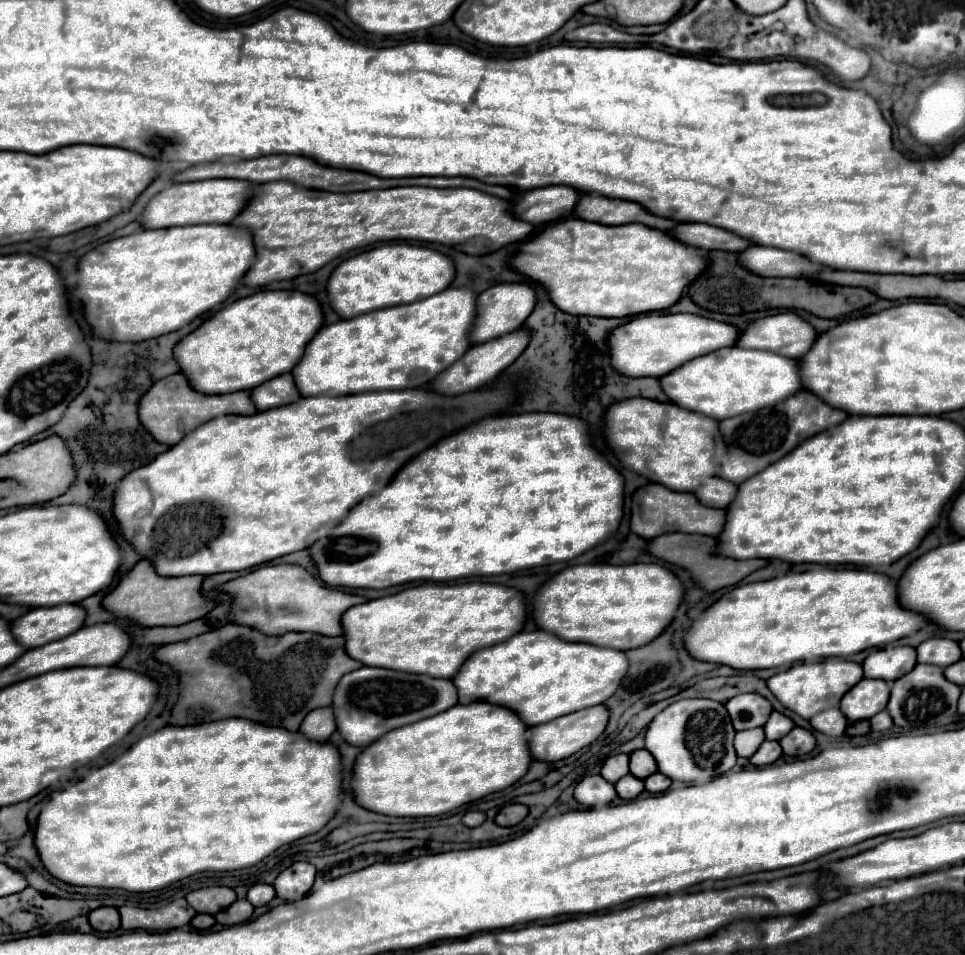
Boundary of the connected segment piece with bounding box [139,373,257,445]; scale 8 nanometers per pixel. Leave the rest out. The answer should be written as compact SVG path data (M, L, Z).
M175 373L153 383L153 387L141 397L141 405L139 405L141 423L145 423L147 431L157 441L167 445L177 445L185 435L189 435L199 425L207 423L213 417L229 415L229 413L235 413L235 415L257 413L257 407L251 399L251 391L237 391L229 395L205 395L195 391L183 373Z

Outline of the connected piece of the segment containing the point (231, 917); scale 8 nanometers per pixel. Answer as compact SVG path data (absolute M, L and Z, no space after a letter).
M241 899L241 901L235 901L231 907L219 911L215 915L215 919L221 925L237 925L237 923L249 921L251 913L253 913L253 905L249 901L245 901L245 899Z

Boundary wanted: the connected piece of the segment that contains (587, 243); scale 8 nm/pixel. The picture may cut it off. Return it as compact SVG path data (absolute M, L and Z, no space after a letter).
M581 219L561 221L547 227L519 249L513 267L543 283L551 301L571 315L629 317L663 311L675 305L685 287L701 275L707 251L681 247L669 239L667 231L657 231L639 223L625 227L605 227Z

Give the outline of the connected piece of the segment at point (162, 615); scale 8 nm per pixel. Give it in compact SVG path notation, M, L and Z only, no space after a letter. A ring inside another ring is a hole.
M143 559L103 599L103 605L105 605L105 609L115 611L115 615L131 617L139 625L145 625L145 627L183 625L183 623L205 617L215 607L215 601L205 597L201 591L203 581L205 581L205 577L201 577L201 575L161 577L161 575L157 575L157 571L153 571L153 563Z

